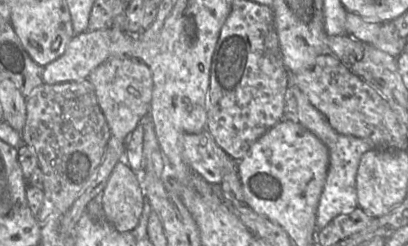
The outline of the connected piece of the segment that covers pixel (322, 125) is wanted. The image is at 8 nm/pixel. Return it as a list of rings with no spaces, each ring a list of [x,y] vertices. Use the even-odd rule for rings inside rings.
[[[290,83],[289,92],[296,100],[298,123],[320,139],[329,153],[327,177],[317,210],[316,228],[320,230],[338,215],[351,213],[358,207],[356,174],[359,162],[362,155],[375,146],[365,139],[337,133],[326,117],[310,103],[308,97],[296,85]]]

